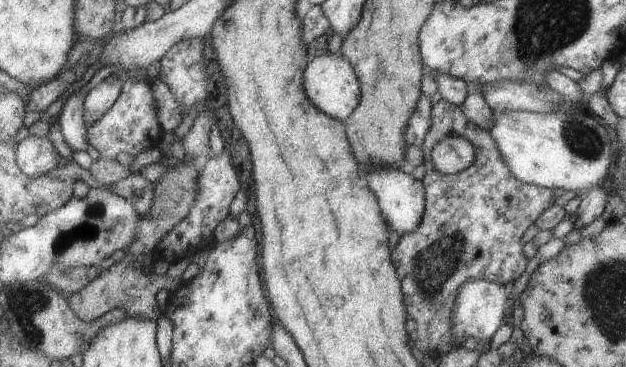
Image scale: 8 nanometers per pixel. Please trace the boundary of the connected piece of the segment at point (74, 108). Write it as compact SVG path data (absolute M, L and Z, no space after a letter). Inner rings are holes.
M82 88L70 95L63 104L63 109L59 115L62 135L72 152L86 151L89 145L83 116L87 92L87 88Z

